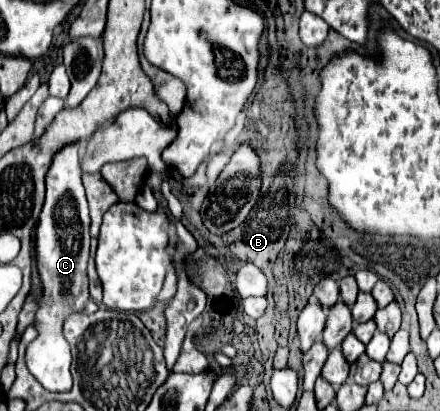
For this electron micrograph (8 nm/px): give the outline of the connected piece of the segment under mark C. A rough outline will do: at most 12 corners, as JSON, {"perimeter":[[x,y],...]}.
{"perimeter":[[79,143],[45,175],[35,229],[37,329],[61,329],[89,299],[89,209]]}

